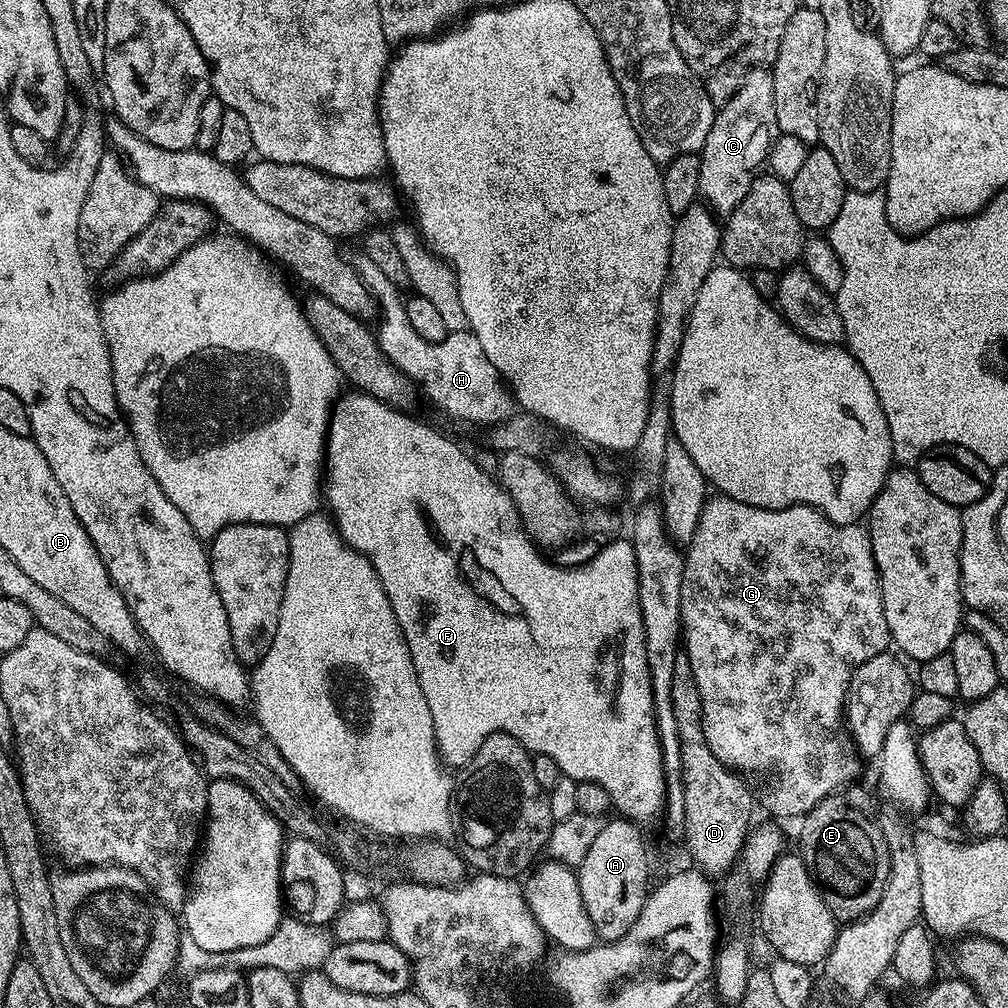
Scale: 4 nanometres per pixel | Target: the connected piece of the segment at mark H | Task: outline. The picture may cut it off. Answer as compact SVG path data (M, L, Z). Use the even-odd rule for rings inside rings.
M361 257L360 260L356 264L357 272L363 278L364 285L368 287L368 293L371 294L375 307L378 309L378 316L380 312L380 329L377 327L374 333L380 349L384 351L385 358L403 376L407 376L423 395L425 392L429 402L438 411L445 412L452 420L465 420L468 424L495 426L503 424L509 416L513 415L514 410L508 407L508 400L513 395L498 374L498 370L494 370L494 364L490 362L490 358L480 360L480 364L476 364L476 360L472 360L472 352L476 352L476 356L486 356L486 350L482 350L482 342L472 344L475 334L468 330L464 335L464 340L460 340L460 335L456 332L456 340L449 340L447 337L442 342L426 342L426 338L421 338L415 332L414 326L410 326L410 321L406 319L405 297L400 296L401 289L394 282L390 282L390 278L386 278L386 274L382 274L382 270L378 270L378 266L374 266L374 262L370 262L368 257Z

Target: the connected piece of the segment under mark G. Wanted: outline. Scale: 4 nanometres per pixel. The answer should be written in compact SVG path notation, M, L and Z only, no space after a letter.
M723 494L705 499L694 538L686 548L680 622L682 650L690 662L690 670L694 670L694 682L698 682L698 694L702 698L702 726L706 742L710 750L714 750L714 758L721 760L732 771L739 772L748 781L754 789L759 807L761 804L776 816L800 818L818 806L822 798L855 781L852 779L859 774L862 760L850 751L850 740L846 735L848 687L852 684L852 676L863 664L890 648L886 614L882 610L880 575L874 562L874 550L867 527L859 523L835 524L805 504L795 504L789 508L755 508Z

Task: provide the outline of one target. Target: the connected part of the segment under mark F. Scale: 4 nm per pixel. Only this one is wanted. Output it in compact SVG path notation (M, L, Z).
M352 390L349 396L341 395L333 407L332 419L328 421L322 496L344 543L372 563L382 582L382 590L386 590L386 598L390 598L390 606L394 606L394 618L398 618L398 626L422 686L422 694L426 694L426 706L430 706L430 718L434 718L434 738L441 761L449 769L459 769L470 763L474 754L478 754L478 746L482 746L487 736L505 732L518 738L518 742L529 752L554 758L561 776L569 776L577 782L598 782L598 786L605 787L606 794L610 794L612 799L613 809L621 817L659 817L664 801L664 767L656 729L652 679L646 662L646 634L638 598L638 566L631 539L624 538L606 545L593 560L577 568L559 568L543 560L540 557L541 549L522 527L515 500L509 492L505 492L504 485L498 482L497 477L487 476L450 437L427 428L422 421L408 415L412 414L394 408L383 400L375 400L367 392Z

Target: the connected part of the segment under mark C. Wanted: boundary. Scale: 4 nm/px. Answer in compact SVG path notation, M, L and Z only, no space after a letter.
M764 66L751 69L745 72L736 91L719 105L710 134L706 134L704 149L698 153L702 162L700 196L717 217L727 218L738 202L746 198L750 186L765 167L777 135L772 73Z

